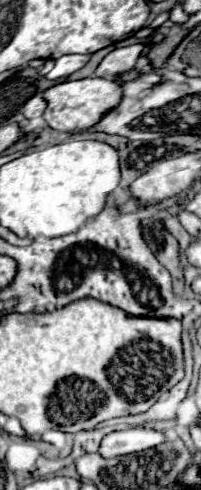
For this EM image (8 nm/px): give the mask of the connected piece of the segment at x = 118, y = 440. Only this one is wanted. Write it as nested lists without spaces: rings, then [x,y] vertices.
[[[137,426],[137,428],[107,434],[101,440],[99,454],[103,458],[115,458],[115,456],[125,456],[125,454],[133,454],[133,452],[153,448],[153,446],[157,446],[161,442],[165,442],[165,436],[161,432]]]

